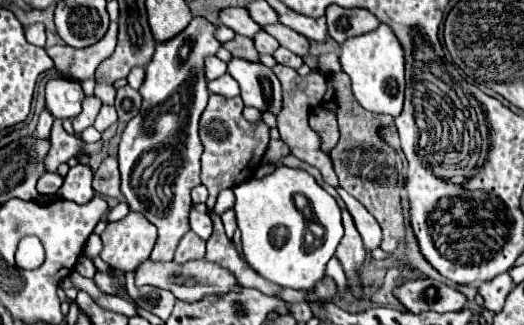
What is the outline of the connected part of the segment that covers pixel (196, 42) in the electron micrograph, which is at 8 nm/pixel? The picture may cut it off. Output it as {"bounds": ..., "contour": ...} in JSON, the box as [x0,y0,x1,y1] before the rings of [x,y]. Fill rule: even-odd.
{"bounds":[121,17,221,261],"contour":[[[193,17],[185,31],[155,47],[155,53],[145,67],[145,81],[139,87],[143,99],[141,111],[127,123],[121,135],[121,193],[129,211],[143,213],[143,217],[159,231],[151,251],[153,261],[171,261],[181,237],[191,229],[191,189],[201,185],[199,157],[203,153],[197,125],[209,97],[203,59],[205,55],[215,55],[221,47],[213,33],[215,25],[203,17]]]}

